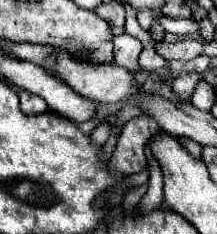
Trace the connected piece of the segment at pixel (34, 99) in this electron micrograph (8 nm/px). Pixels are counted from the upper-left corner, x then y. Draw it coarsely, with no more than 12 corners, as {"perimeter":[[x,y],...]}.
{"perimeter":[[32,92],[20,94],[26,114],[42,114],[48,104]]}

